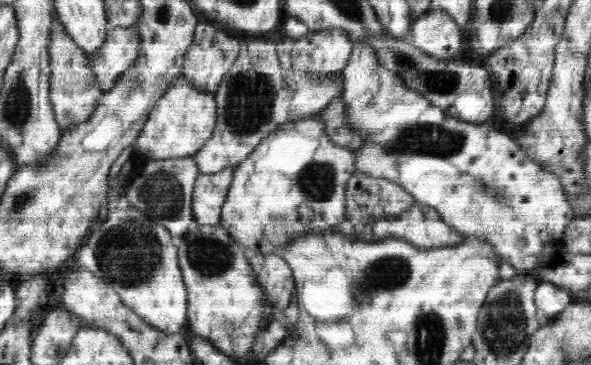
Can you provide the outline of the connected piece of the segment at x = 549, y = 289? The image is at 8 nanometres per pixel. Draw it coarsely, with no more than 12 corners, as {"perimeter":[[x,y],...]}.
{"perimeter":[[538,282],[534,300],[544,321],[573,303],[565,288]]}

